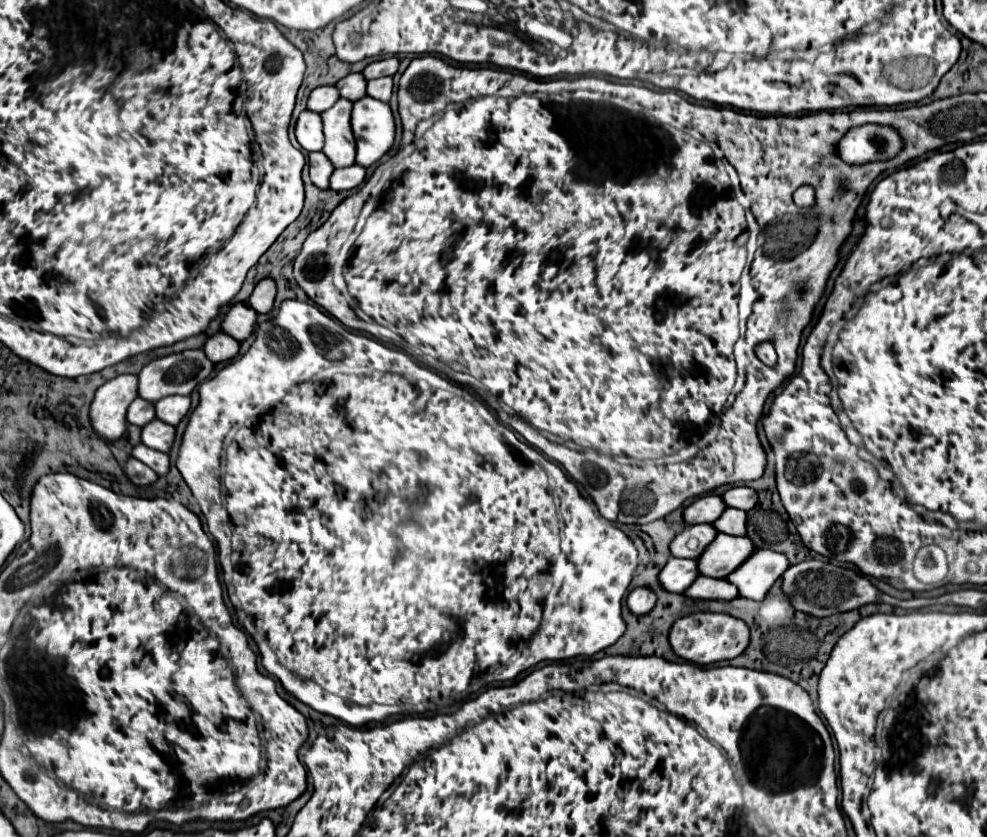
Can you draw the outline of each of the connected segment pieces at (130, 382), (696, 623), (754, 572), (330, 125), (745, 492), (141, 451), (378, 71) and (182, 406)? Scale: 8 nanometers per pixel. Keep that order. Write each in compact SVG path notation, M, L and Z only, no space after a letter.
M118 375L106 381L90 405L90 423L94 433L106 443L118 441L126 431L126 409L138 397L138 377Z
M692 613L682 619L678 619L670 631L670 647L672 651L690 663L696 665L710 665L726 659L738 657L750 643L750 629L740 619L734 619L730 615L722 613Z
M756 549L750 559L746 559L736 571L732 571L726 581L738 587L738 595L762 601L774 581L788 569L786 557L770 549Z
M338 99L330 111L322 113L322 125L326 135L326 145L322 153L330 159L334 169L350 167L356 157L356 139L350 129L352 103Z
M732 487L722 495L722 501L726 503L726 507L740 509L740 511L750 511L750 509L754 509L754 505L758 501L758 495L750 487Z
M140 443L132 449L132 457L142 461L144 465L148 465L156 475L166 475L168 473L168 455L166 453L154 451L154 449Z
M388 57L388 59L380 59L370 63L362 75L364 79L376 79L376 77L386 77L386 75L394 75L398 69L398 59L396 57Z
M170 395L170 397L164 397L164 399L156 401L154 407L156 407L156 417L160 421L176 427L182 421L182 417L190 411L190 397Z

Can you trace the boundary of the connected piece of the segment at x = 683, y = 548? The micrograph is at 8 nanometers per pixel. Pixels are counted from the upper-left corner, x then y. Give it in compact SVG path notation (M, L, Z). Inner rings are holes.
M690 525L670 543L670 553L682 559L698 559L718 533L712 525Z

